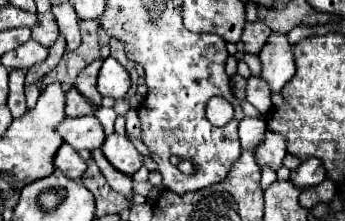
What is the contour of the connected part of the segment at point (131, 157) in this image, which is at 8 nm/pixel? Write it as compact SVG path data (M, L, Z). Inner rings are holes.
M118 133L106 137L102 145L102 153L118 171L126 175L134 175L142 167L142 159L144 159L138 153L138 149L132 145L132 141L126 135L118 135Z

